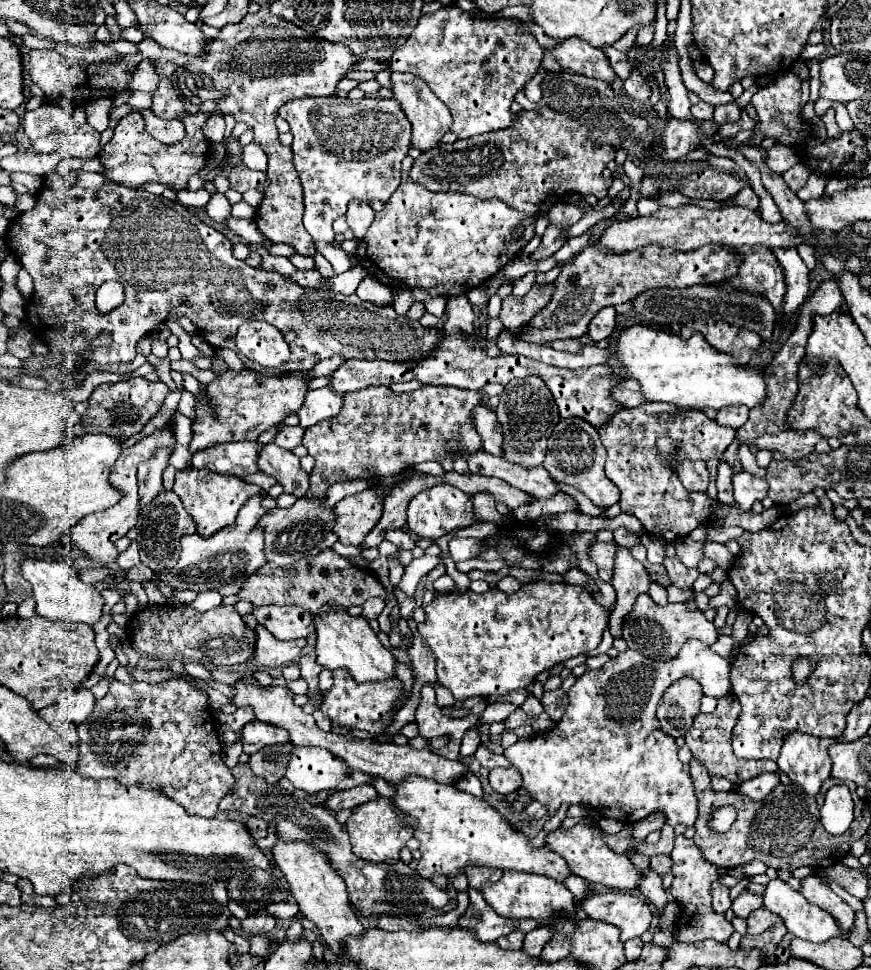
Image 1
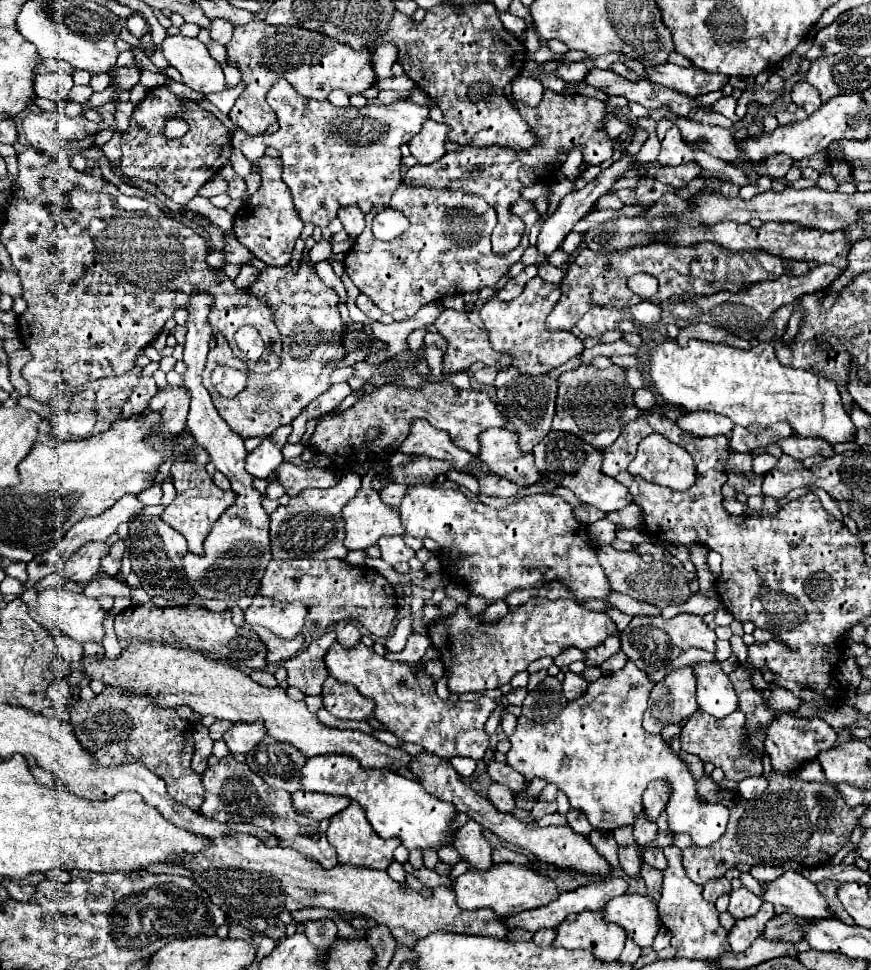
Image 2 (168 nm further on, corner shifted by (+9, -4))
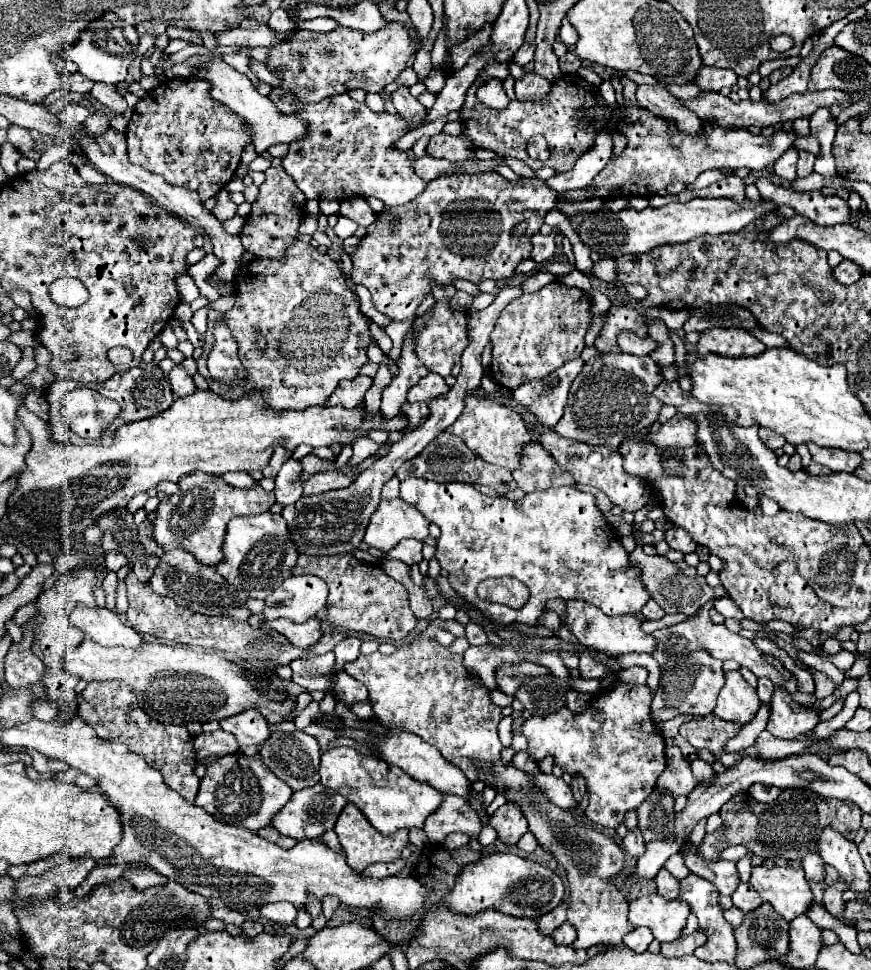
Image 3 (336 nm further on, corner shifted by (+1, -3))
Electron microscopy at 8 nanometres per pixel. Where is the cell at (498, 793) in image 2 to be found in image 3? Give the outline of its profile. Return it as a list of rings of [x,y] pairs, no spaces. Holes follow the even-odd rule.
[[[504,803],[498,807],[490,817],[490,825],[498,831],[500,841],[508,845],[516,845],[518,839],[528,831],[526,817],[516,803]]]

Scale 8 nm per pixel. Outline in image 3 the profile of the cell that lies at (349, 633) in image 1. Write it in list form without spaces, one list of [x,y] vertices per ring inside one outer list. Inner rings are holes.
[[[424,641],[424,643],[412,645],[412,647],[402,647],[400,651],[392,653],[392,655],[382,655],[378,651],[372,655],[360,655],[356,661],[348,663],[348,667],[344,671],[368,687],[374,715],[382,725],[422,737],[426,743],[436,747],[446,761],[460,767],[470,781],[480,779],[486,785],[494,785],[496,791],[502,791],[506,787],[508,801],[520,803],[520,809],[522,809],[524,817],[528,819],[530,831],[534,833],[536,841],[546,851],[554,853],[558,863],[568,873],[570,893],[572,893],[572,903],[568,909],[568,923],[574,925],[578,931],[578,937],[572,943],[572,947],[588,949],[588,947],[596,947],[596,945],[620,945],[622,943],[624,935],[630,933],[634,927],[628,923],[628,917],[626,917],[628,901],[610,883],[610,877],[614,877],[622,871],[624,851],[620,849],[620,845],[614,839],[600,833],[600,829],[586,815],[580,817],[572,811],[566,811],[566,809],[560,809],[560,807],[554,807],[552,803],[548,803],[548,799],[544,795],[540,795],[540,791],[536,787],[532,787],[532,777],[528,773],[518,771],[512,765],[508,765],[508,767],[502,765],[502,761],[500,761],[502,743],[498,739],[498,729],[496,729],[498,721],[502,719],[502,709],[490,701],[488,689],[472,687],[464,681],[464,675],[468,675],[468,671],[462,665],[462,655],[450,653],[446,647],[438,645],[436,641]],[[590,903],[596,903],[596,909],[584,909],[584,907],[590,907]]]

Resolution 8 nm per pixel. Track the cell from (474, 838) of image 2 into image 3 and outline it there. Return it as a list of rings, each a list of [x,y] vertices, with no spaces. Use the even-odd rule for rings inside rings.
[[[444,795],[444,803],[438,807],[438,811],[426,819],[424,833],[428,835],[430,843],[439,845],[454,831],[466,833],[470,839],[474,839],[482,831],[482,821],[462,797]]]

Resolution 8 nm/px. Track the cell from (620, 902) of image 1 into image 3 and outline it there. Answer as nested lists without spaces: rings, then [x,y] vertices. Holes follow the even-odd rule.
[[[644,895],[630,901],[628,921],[634,927],[650,927],[654,937],[664,941],[674,941],[680,937],[686,917],[690,913],[688,903],[678,899],[664,899],[662,895]]]

